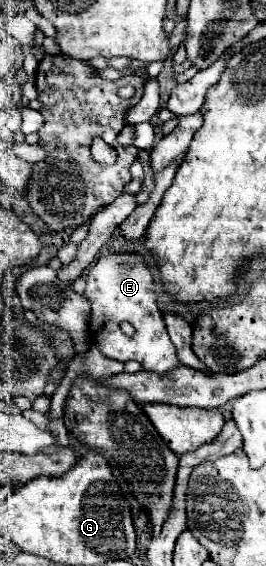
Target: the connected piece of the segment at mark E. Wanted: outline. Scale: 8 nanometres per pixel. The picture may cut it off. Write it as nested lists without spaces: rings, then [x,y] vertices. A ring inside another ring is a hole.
[[[140,252],[104,254],[90,264],[86,284],[88,286],[84,294],[92,300],[89,332],[92,334],[92,342],[106,358],[118,362],[136,360],[142,364],[144,370],[156,372],[160,376],[180,366],[178,352],[174,350],[174,344],[166,332],[166,324],[156,302],[156,282],[146,254]],[[124,320],[134,326],[136,330],[134,336],[126,336],[120,330],[118,322]]]

